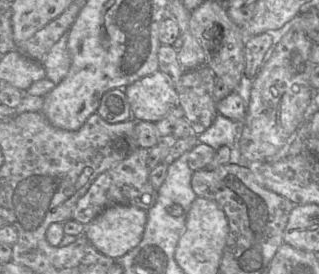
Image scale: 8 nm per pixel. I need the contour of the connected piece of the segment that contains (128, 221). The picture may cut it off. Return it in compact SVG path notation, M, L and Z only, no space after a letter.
M112 205L85 225L84 234L99 252L118 258L140 243L146 222L146 210Z

